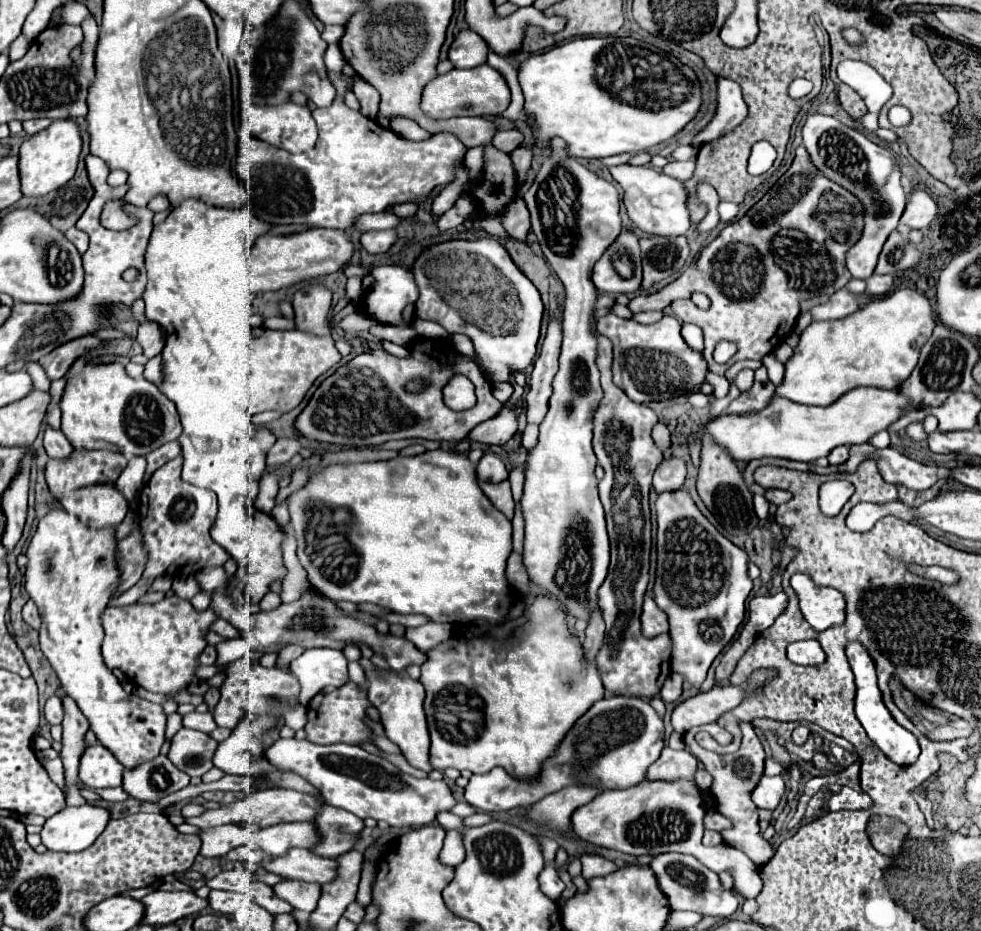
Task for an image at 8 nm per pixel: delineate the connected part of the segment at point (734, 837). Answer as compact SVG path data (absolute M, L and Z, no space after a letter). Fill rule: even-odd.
M741 723L741 731L743 731L743 743L739 747L737 753L733 755L715 755L711 751L705 751L697 741L695 741L695 733L697 729L689 729L683 735L683 741L687 745L687 749L705 765L705 769L713 775L713 787L711 793L717 799L717 809L721 815L729 817L733 821L733 829L723 831L723 839L725 843L729 843L735 849L745 851L745 855L759 865L765 865L771 857L773 857L773 847L769 845L769 841L765 841L759 833L759 815L757 815L757 807L751 801L751 791L757 787L761 775L763 775L763 763L765 763L765 751L763 745L759 741L759 737L753 731L751 723Z

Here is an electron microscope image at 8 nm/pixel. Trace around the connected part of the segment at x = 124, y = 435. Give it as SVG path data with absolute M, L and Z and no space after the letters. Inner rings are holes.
M81 359L71 367L61 399L61 431L77 451L107 449L133 457L175 441L181 435L181 421L175 403L145 377L131 379L121 363L89 365Z

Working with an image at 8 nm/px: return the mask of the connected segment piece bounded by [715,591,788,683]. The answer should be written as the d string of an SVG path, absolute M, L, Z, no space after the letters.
M783 591L775 595L753 597L749 601L749 619L743 625L739 637L733 641L733 645L721 657L721 663L715 669L715 683L725 681L733 673L737 659L753 645L755 637L761 631L765 631L769 625L773 625L775 617L786 609L787 604L788 596Z

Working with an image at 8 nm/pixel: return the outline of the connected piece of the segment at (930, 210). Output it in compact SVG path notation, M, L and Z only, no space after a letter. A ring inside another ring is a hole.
M921 189L913 191L907 199L907 207L903 211L903 217L901 221L909 227L909 229L927 229L927 225L931 223L931 219L935 217L937 213L937 205L935 201Z

